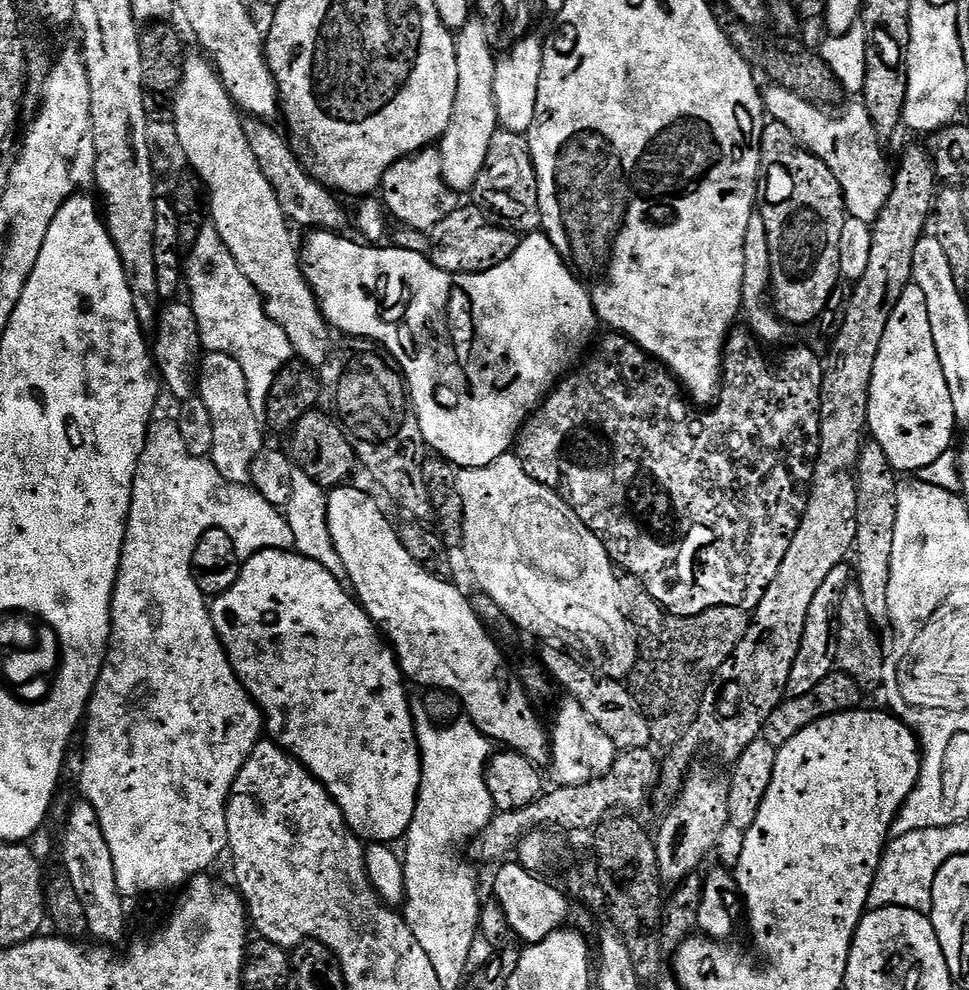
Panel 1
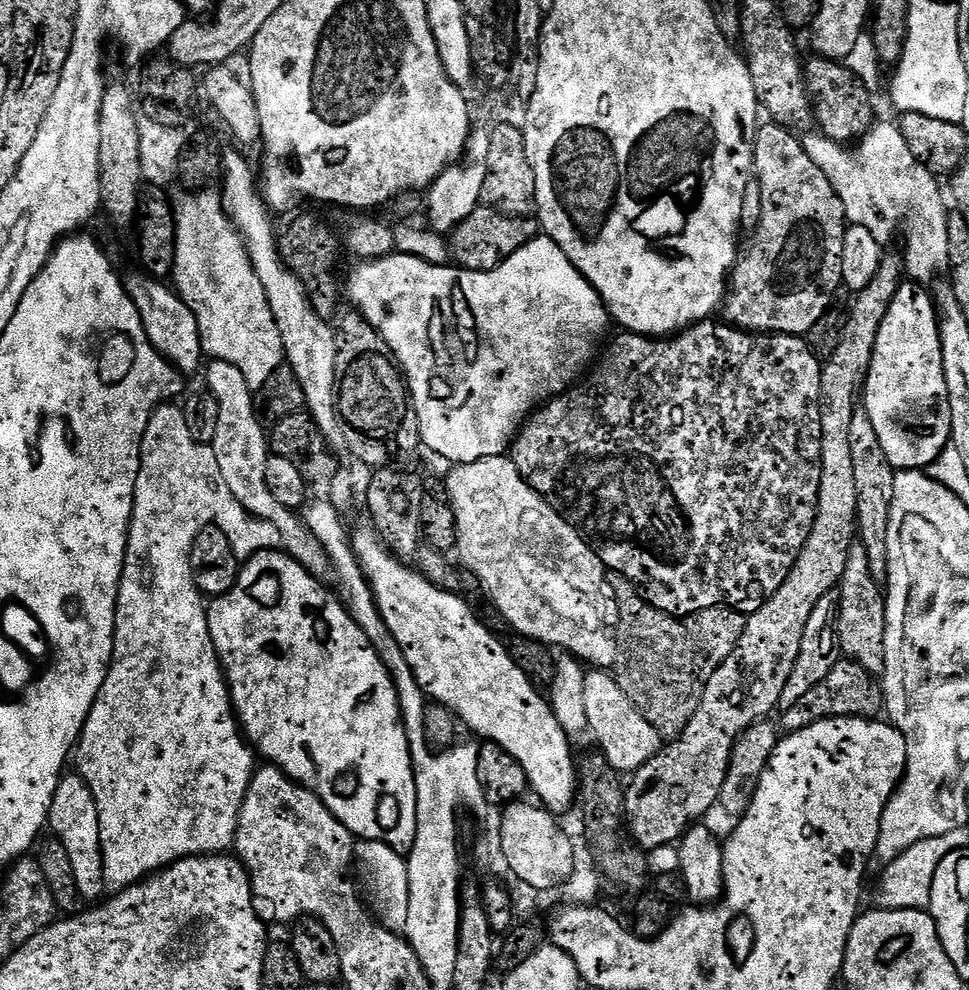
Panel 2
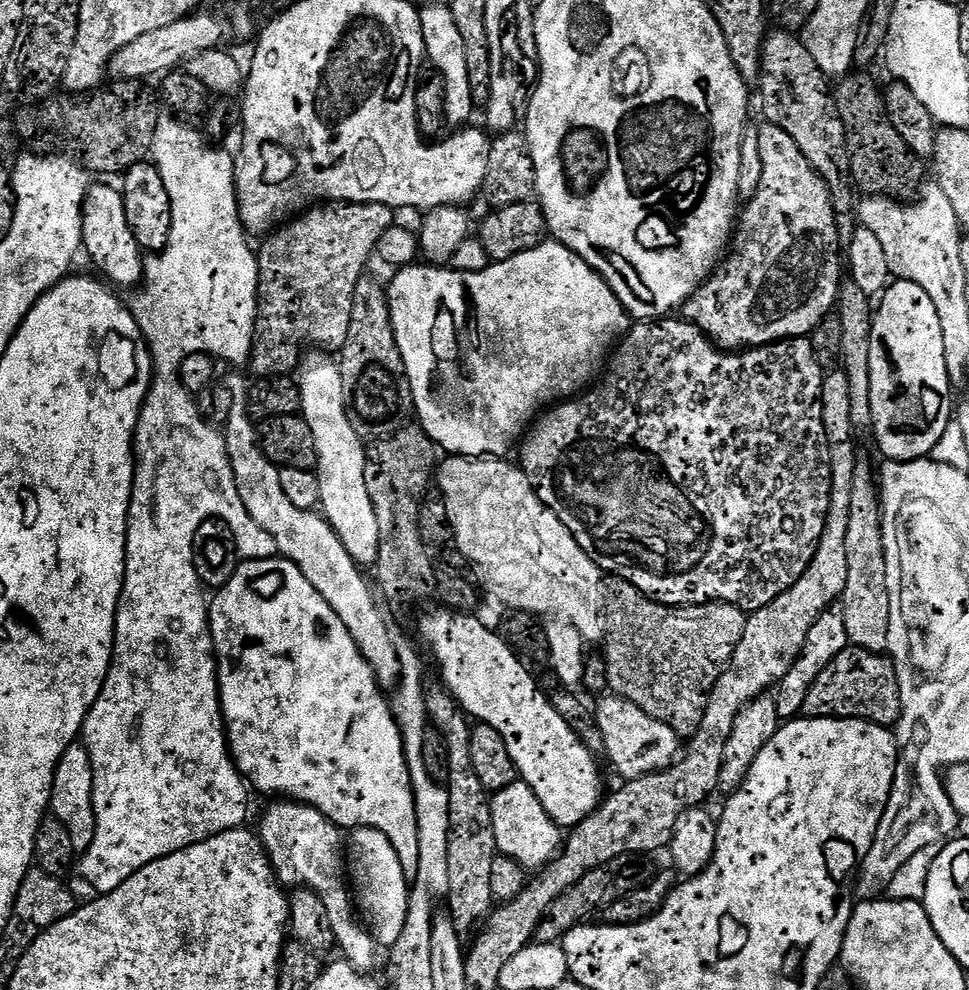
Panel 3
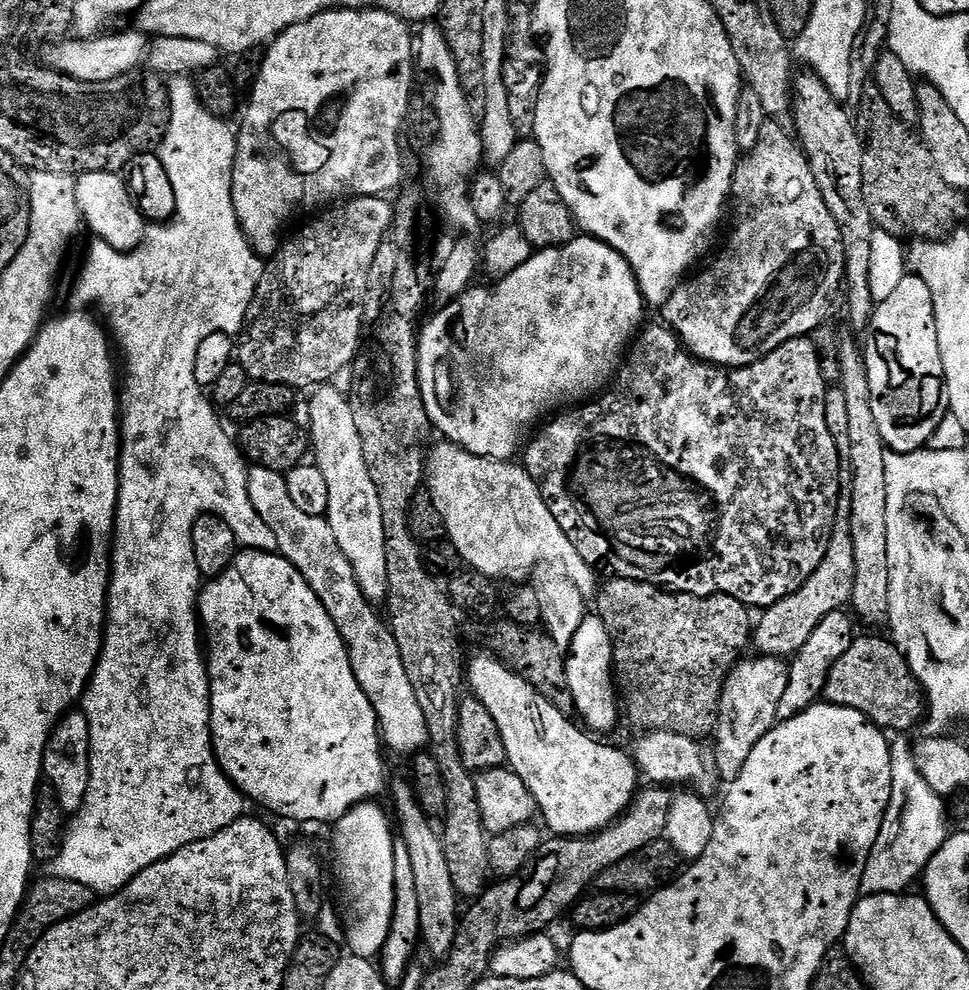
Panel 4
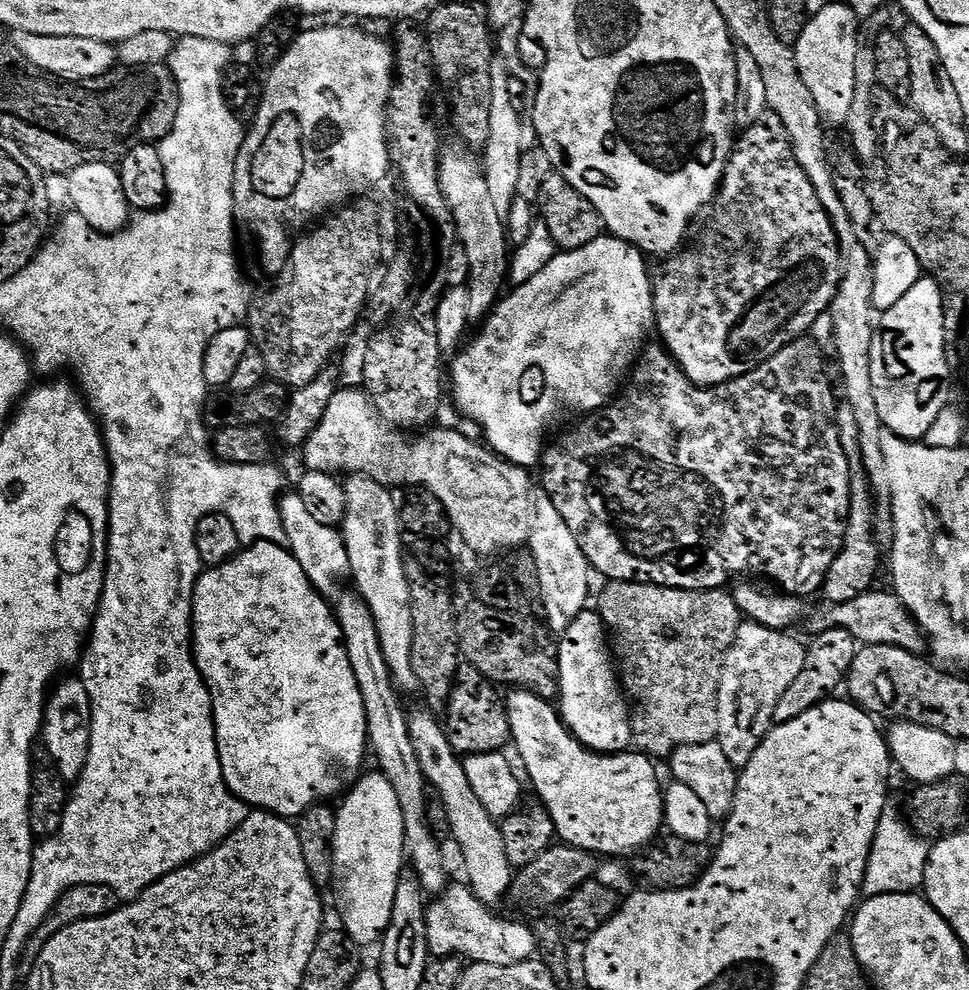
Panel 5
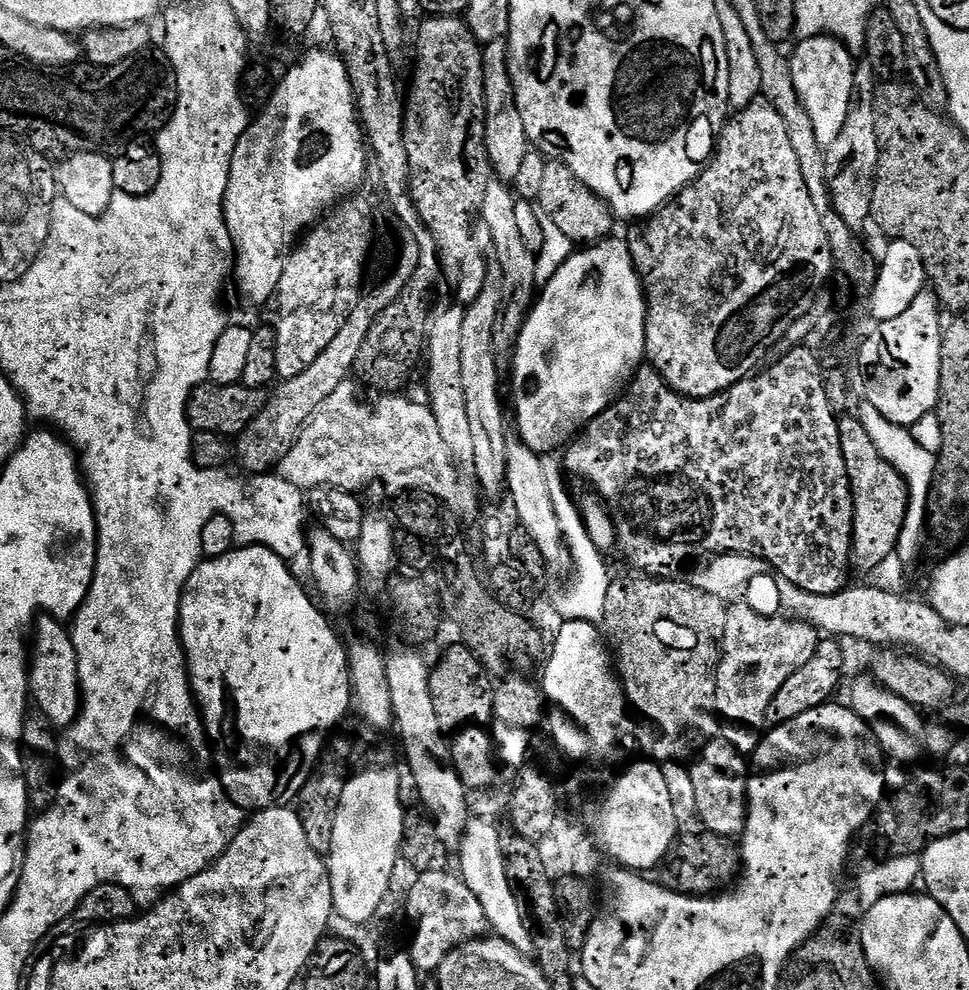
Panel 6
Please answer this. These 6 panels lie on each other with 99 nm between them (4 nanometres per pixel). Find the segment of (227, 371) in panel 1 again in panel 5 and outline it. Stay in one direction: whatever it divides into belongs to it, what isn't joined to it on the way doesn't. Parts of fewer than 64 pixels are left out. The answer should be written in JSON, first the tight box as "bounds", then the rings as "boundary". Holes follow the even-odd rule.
{"bounds":[278,494,514,906],"boundary":[[[298,494],[281,495],[278,503],[280,505],[280,517],[284,527],[284,539],[286,547],[292,553],[292,557],[302,566],[306,578],[316,587],[317,592],[325,598],[337,595],[336,580],[349,575],[348,555],[344,545],[343,535],[336,528],[322,526],[313,516],[306,511],[302,498]],[[431,711],[411,713],[408,730],[414,744],[416,757],[422,766],[422,774],[429,785],[442,798],[448,811],[450,836],[456,839],[458,847],[464,851],[464,868],[468,871],[467,883],[474,895],[484,904],[496,906],[503,896],[509,895],[514,879],[514,869],[508,863],[506,850],[502,842],[499,823],[478,802],[470,781],[466,779],[464,761],[450,746],[441,721]]]}

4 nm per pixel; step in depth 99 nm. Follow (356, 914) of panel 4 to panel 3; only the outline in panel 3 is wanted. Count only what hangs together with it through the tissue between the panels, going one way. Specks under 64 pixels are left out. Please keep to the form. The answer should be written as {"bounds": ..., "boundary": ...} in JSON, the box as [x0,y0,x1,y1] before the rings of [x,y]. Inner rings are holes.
{"bounds":[350,828,410,949],"boundary":[[[358,828],[351,833],[352,852],[356,861],[350,864],[350,884],[354,889],[354,904],[361,913],[368,915],[367,927],[381,949],[391,949],[406,926],[410,880],[398,858],[390,838],[373,828]]]}

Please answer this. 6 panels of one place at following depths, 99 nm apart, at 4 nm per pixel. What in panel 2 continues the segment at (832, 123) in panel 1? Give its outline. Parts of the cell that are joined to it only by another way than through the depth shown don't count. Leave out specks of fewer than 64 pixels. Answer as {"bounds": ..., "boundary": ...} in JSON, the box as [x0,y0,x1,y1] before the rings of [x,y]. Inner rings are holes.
{"bounds":[803,120,950,282],"boundary":[[[888,120],[873,123],[867,132],[855,141],[856,148],[845,146],[829,136],[803,137],[806,154],[830,178],[830,186],[842,198],[844,219],[849,225],[870,230],[881,246],[887,246],[892,235],[904,227],[905,273],[913,281],[929,282],[939,272],[947,269],[950,241],[947,238],[949,205],[944,205],[940,193],[941,181],[906,146],[899,123]],[[852,148],[852,149],[848,149]]]}

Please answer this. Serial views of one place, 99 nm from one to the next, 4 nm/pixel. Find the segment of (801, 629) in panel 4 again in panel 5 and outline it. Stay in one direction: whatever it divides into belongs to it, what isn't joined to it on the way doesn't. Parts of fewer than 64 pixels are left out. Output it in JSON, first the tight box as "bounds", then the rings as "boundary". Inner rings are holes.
{"bounds":[822,402,882,604],"boundary":[[[846,402],[837,403],[834,417],[838,438],[842,450],[850,466],[850,510],[848,511],[848,525],[844,531],[844,548],[834,558],[834,566],[824,579],[822,589],[823,599],[829,604],[842,604],[858,598],[864,592],[873,591],[876,571],[880,568],[882,549],[873,539],[873,496],[872,485],[868,482],[868,475],[862,462],[862,454],[858,450],[858,422],[854,419],[854,410]]]}

